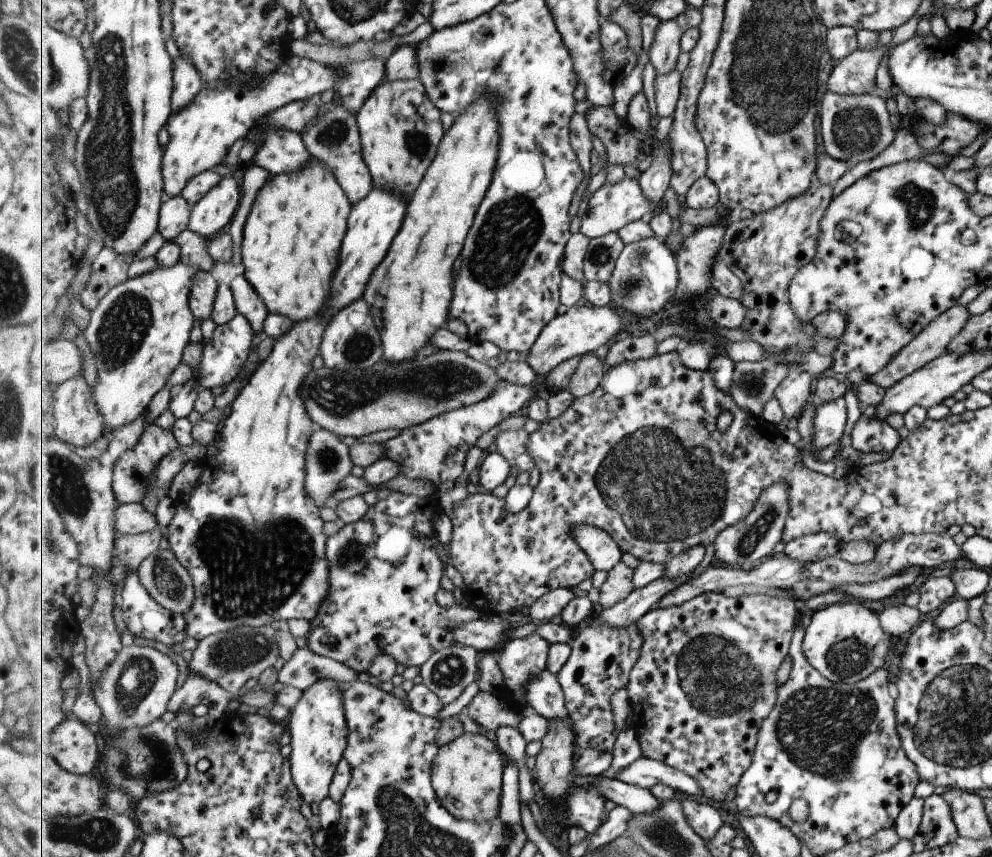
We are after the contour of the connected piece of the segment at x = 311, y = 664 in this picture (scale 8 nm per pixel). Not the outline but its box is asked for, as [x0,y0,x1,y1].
[278,646,357,690]

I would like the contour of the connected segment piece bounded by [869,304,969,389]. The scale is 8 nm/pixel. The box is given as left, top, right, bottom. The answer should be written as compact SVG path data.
M955 304L950 306L947 310L944 310L935 320L931 320L915 338L911 339L897 354L895 358L891 358L889 362L877 374L873 374L869 379L873 384L881 386L881 388L886 389L893 386L896 382L899 382L904 376L915 372L918 368L925 366L927 362L941 356L947 350L947 344L951 342L951 338L955 338L963 324L967 322L967 317L969 312L965 306L960 304Z

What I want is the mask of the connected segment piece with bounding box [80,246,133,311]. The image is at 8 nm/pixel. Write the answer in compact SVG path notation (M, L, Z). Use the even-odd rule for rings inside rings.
M105 246L99 252L92 263L94 274L91 274L89 284L80 294L80 300L87 310L95 310L112 288L129 280L129 276L124 273L131 266L131 262L133 262L131 254L124 257L111 247Z

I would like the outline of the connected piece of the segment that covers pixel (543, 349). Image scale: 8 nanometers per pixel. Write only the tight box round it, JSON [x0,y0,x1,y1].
[527,304,625,380]

